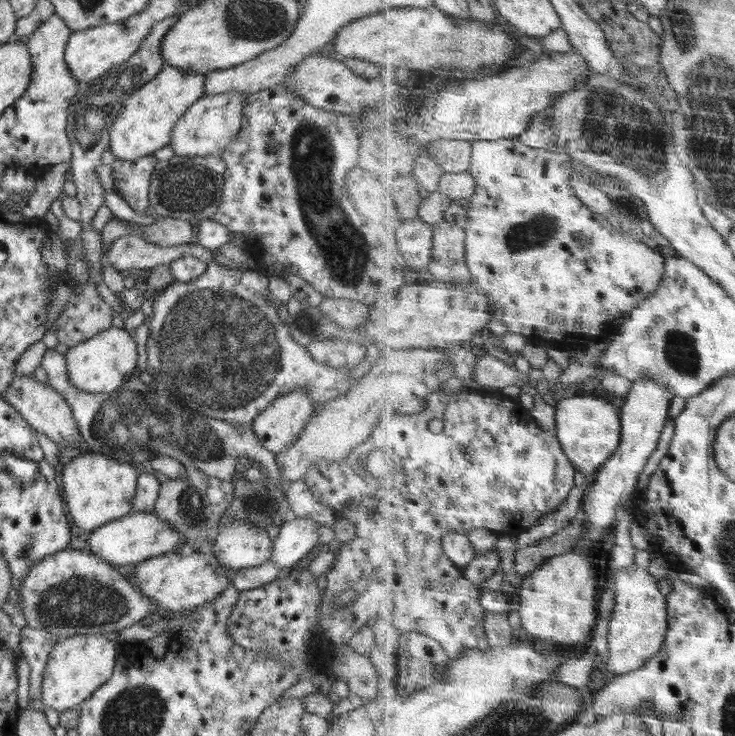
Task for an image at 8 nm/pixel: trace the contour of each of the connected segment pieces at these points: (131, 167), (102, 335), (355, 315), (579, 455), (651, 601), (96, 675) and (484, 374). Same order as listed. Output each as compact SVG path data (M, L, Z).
M149 154L133 161L116 158L111 164L117 194L138 214L148 208L148 186L158 161Z
M108 328L66 352L69 380L79 390L90 393L114 392L132 377L138 364L138 346L133 333L123 328Z
M324 298L319 308L326 318L330 318L341 328L356 329L368 319L373 306L350 299Z
M578 393L574 397L560 400L557 407L557 436L562 441L564 451L572 459L572 465L585 474L589 487L594 486L596 475L619 450L623 443L623 417L610 395L590 396Z
M634 564L616 571L615 586L618 604L609 628L610 654L607 672L618 675L635 673L656 656L667 642L670 630L668 595L660 590L660 579L652 576L650 570Z
M74 635L59 639L44 668L42 678L42 702L46 707L58 712L77 708L89 697L96 688L100 688L110 680L114 672L115 658L118 654L116 644L105 635Z
M498 356L478 357L476 369L474 369L474 380L479 385L485 385L488 388L502 390L512 385L523 386L529 384L530 374L520 372L517 364L507 364Z

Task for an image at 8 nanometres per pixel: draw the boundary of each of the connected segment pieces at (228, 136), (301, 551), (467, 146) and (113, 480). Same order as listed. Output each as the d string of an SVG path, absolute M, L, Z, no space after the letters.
M228 91L222 94L203 95L176 121L172 128L170 147L183 157L208 156L219 154L228 144L237 140L237 133L242 128L244 100L249 94L242 91Z
M295 518L286 522L272 542L270 561L282 568L304 564L309 552L320 544L320 524L312 518Z
M440 139L430 144L427 150L448 174L466 172L472 168L473 141Z
M89 449L72 455L62 471L62 496L72 524L92 532L132 512L132 500L136 496L137 478L142 468Z

